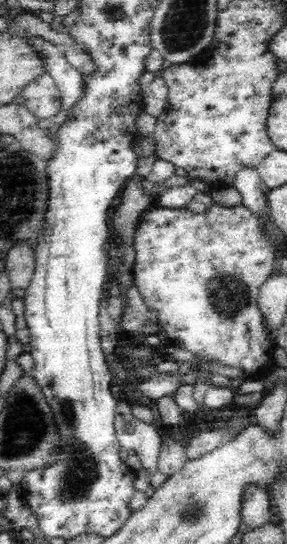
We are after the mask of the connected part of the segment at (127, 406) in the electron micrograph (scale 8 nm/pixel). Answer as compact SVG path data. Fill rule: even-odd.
M117 401L115 429L122 449L135 453L142 468L155 474L161 451L162 434L152 424L137 420L132 412L133 403Z

